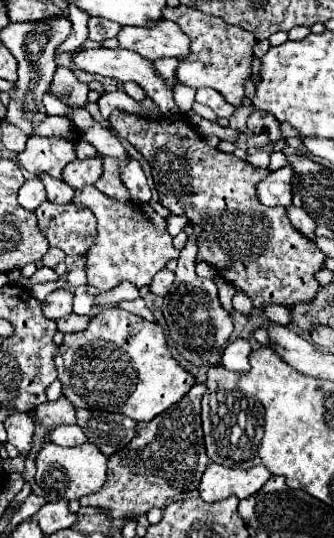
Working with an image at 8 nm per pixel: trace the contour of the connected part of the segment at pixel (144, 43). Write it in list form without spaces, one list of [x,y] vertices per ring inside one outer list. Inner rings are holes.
[[[161,20],[157,28],[121,28],[117,40],[121,48],[133,50],[149,62],[161,58],[185,58],[189,56],[189,36],[171,20]]]

